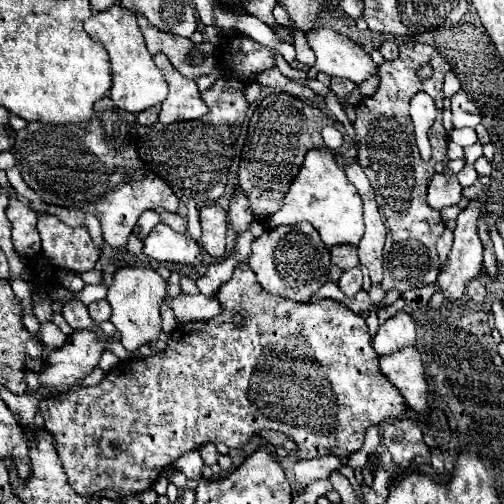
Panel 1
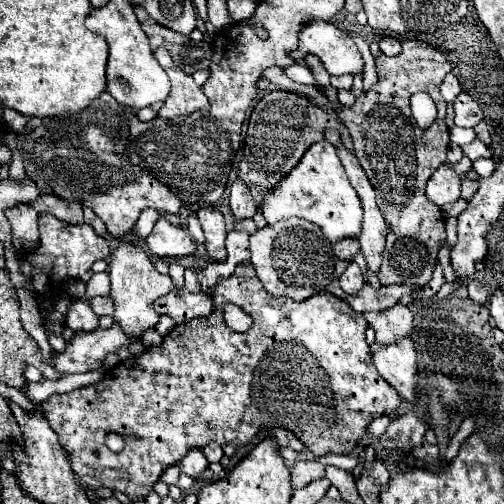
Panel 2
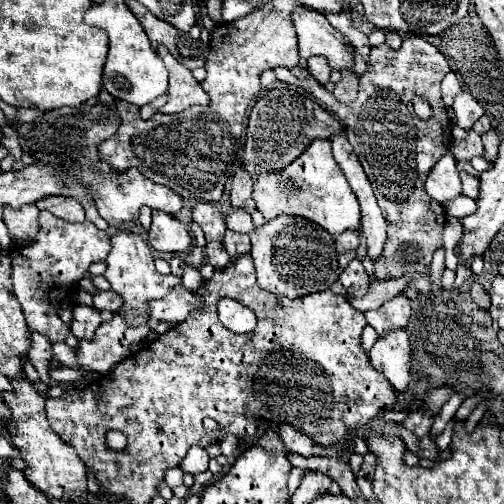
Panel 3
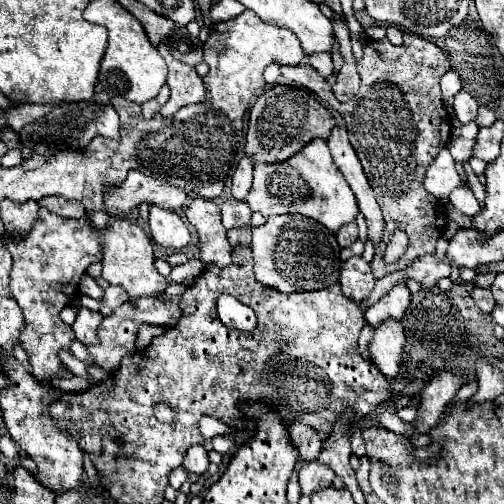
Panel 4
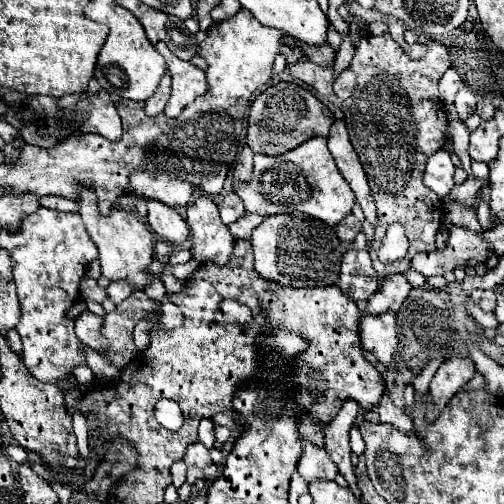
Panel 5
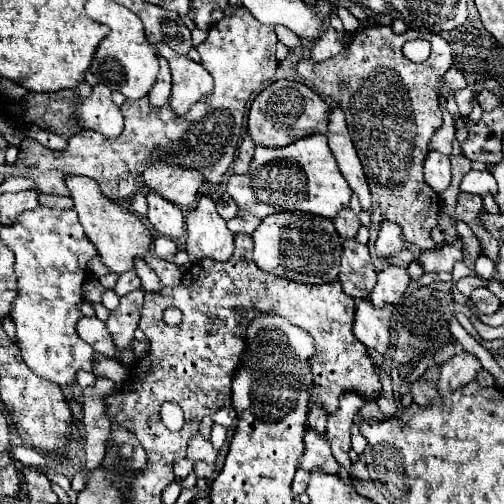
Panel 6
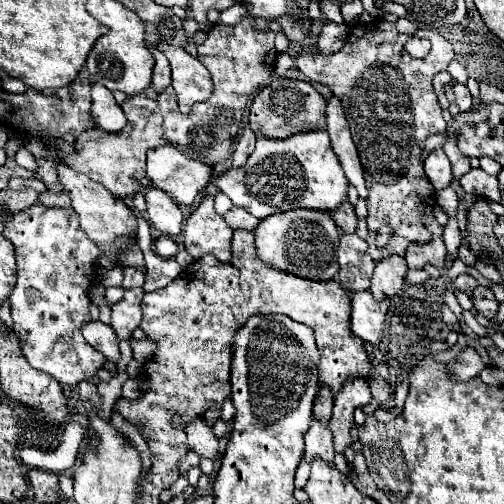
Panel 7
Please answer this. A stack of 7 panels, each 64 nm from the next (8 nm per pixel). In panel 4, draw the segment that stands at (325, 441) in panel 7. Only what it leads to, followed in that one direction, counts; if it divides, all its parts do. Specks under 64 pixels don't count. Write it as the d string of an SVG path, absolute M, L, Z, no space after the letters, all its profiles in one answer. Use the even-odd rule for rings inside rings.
M306 460L298 468L302 494L312 494L312 492L316 492L316 490L320 490L324 486L330 486L334 476L336 474L330 468L324 468L324 464L320 464L318 460Z

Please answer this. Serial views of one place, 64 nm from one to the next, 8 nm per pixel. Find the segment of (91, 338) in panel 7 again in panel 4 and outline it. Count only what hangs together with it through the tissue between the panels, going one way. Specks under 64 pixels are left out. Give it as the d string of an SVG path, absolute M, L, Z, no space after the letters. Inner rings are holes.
M84 306L78 308L76 322L72 324L76 338L78 338L82 344L86 344L86 346L96 344L96 340L98 340L96 330L98 330L100 322L102 322L102 314L100 314L100 312L92 312L92 310L84 308Z

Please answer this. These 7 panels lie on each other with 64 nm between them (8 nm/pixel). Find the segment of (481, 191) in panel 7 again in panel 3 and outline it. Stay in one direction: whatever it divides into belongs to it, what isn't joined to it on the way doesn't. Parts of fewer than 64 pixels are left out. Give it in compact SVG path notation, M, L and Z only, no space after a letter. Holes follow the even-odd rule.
M464 194L462 196L456 196L454 200L450 200L444 206L446 206L446 212L450 216L456 216L456 218L464 218L464 216L474 213L477 209L475 199L469 198Z

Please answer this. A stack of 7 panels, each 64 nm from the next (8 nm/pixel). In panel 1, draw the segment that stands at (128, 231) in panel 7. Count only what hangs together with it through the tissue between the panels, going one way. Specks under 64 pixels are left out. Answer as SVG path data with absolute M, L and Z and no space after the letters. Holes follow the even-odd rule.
M126 262L124 266L118 266L114 272L112 286L108 290L108 302L112 306L112 324L122 334L122 346L126 350L136 350L138 346L156 340L162 328L158 306L164 300L168 290L168 282L150 266L144 262Z

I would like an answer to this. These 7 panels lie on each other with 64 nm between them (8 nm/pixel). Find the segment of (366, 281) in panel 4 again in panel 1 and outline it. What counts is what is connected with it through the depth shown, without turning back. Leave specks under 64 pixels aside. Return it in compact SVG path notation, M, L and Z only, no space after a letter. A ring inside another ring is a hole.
M356 266L356 268L344 270L342 278L338 280L338 286L346 296L354 296L356 292L360 292L362 290L362 272L360 272L360 268Z

